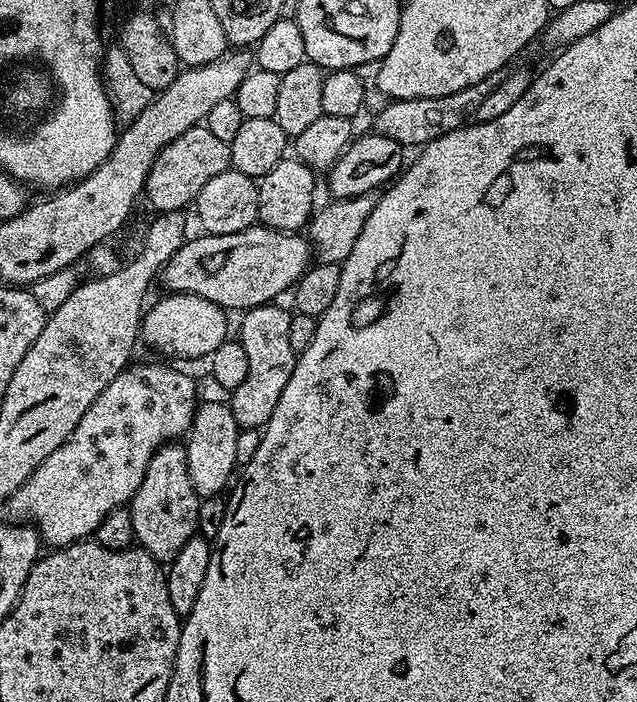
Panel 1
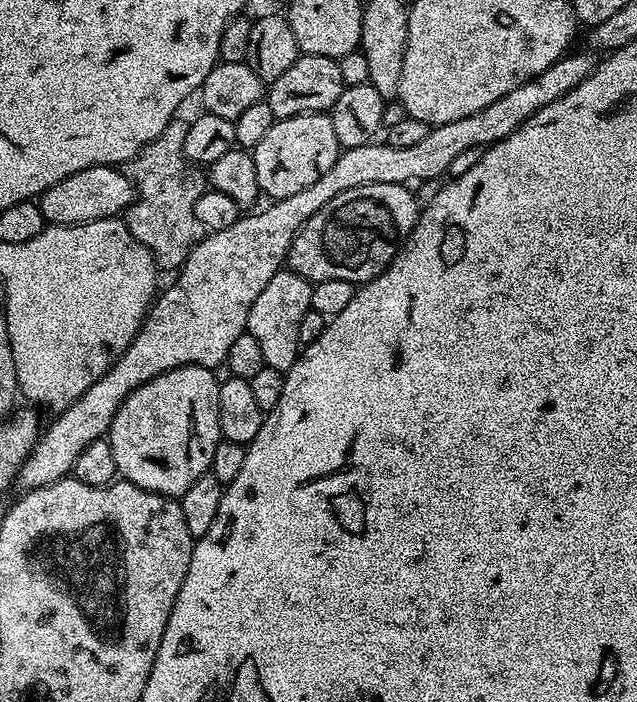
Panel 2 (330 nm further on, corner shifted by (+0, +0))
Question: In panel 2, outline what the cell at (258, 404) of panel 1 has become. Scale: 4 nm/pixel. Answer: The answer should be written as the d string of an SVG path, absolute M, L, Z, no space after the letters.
M282 270L266 282L262 294L254 298L254 306L250 306L250 318L247 331L258 341L262 349L262 358L265 365L279 372L289 372L294 362L300 357L302 345L298 326L302 326L302 318L312 307L313 281L299 276L297 272Z

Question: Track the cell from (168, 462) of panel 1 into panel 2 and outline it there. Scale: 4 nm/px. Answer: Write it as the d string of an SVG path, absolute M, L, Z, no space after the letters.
M187 364L171 368L158 378L135 388L114 414L107 439L110 450L114 450L114 466L119 479L128 480L142 490L157 492L163 496L179 498L211 469L214 450L222 439L220 434L220 411L218 394L221 381L210 368Z

